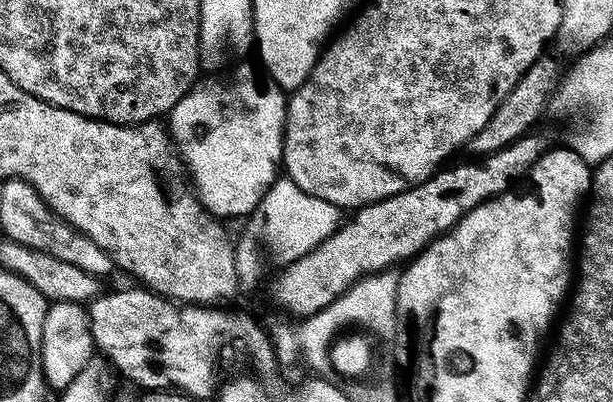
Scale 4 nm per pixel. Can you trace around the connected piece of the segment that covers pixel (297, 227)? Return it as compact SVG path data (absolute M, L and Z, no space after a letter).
M286 175L276 177L269 191L265 191L257 210L258 217L259 229L279 263L301 259L301 255L313 251L313 247L336 233L341 224L341 210L337 206L325 199L317 199L317 195L309 195L309 191L301 191L301 187Z

